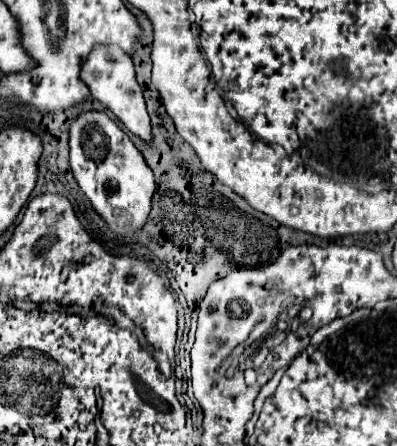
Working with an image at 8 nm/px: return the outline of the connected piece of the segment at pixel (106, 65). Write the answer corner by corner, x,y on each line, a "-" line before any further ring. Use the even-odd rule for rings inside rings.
98,45
88,55
88,61
84,63
82,77
84,77
86,85
90,85
92,97
98,99
104,107
108,107
130,133
138,135
144,143
152,143
152,125
150,125
150,115
146,111
142,87
136,81
136,71
134,71
132,59
120,47

